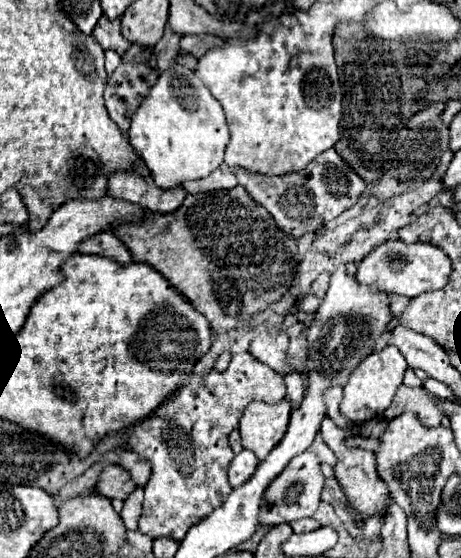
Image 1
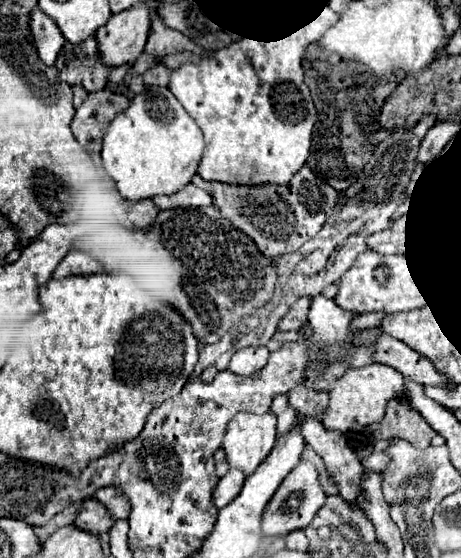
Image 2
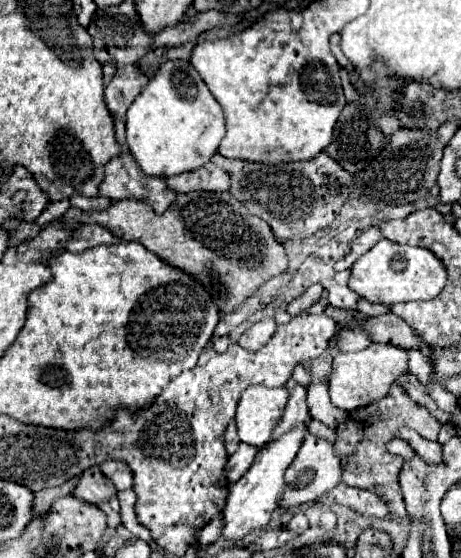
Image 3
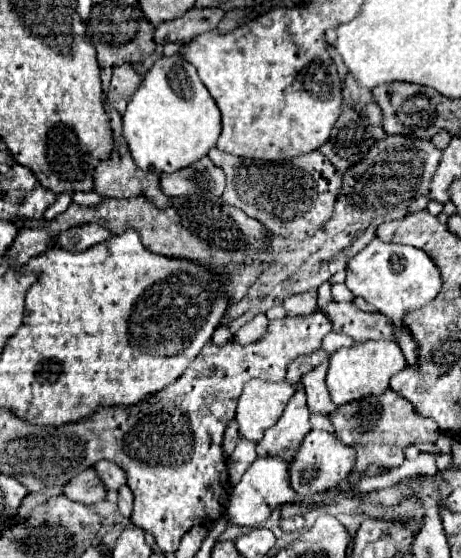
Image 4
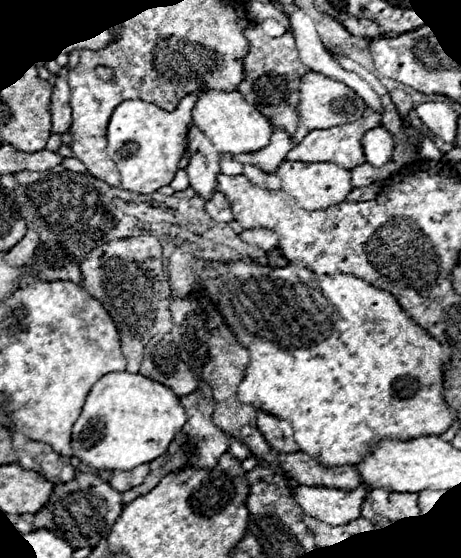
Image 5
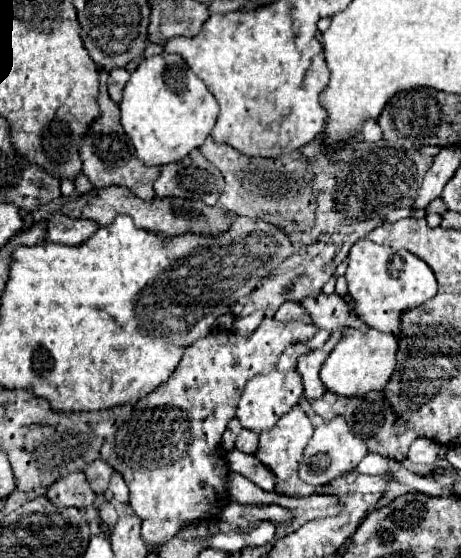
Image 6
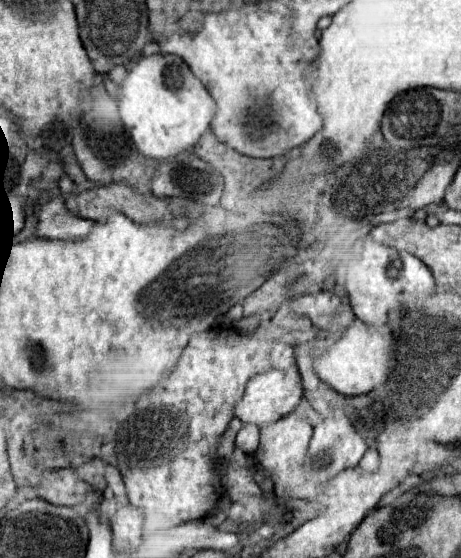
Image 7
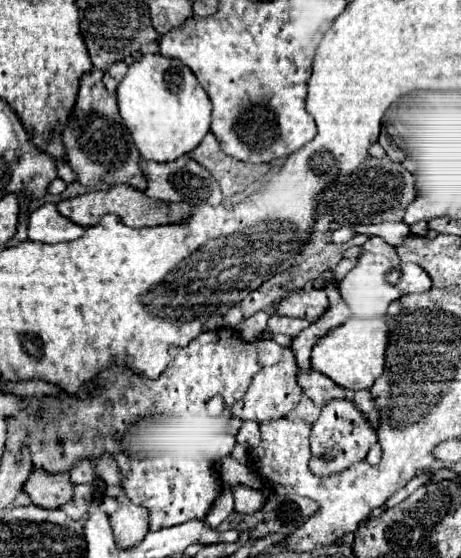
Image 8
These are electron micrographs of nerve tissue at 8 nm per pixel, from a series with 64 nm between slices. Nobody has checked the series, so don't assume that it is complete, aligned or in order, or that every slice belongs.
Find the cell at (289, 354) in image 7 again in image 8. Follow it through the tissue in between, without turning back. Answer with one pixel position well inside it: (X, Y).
(271, 353)

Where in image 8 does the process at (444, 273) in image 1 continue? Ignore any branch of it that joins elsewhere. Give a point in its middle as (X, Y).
(382, 279)

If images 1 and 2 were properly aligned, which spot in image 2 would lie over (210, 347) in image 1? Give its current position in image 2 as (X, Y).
(195, 366)

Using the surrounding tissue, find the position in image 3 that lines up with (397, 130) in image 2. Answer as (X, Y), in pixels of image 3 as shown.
(427, 121)

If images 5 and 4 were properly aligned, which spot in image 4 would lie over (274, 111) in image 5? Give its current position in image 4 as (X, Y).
(348, 407)

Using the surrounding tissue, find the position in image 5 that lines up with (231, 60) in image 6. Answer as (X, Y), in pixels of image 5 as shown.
(47, 398)

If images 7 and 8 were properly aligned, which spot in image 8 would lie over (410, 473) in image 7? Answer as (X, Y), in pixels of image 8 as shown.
(417, 472)

